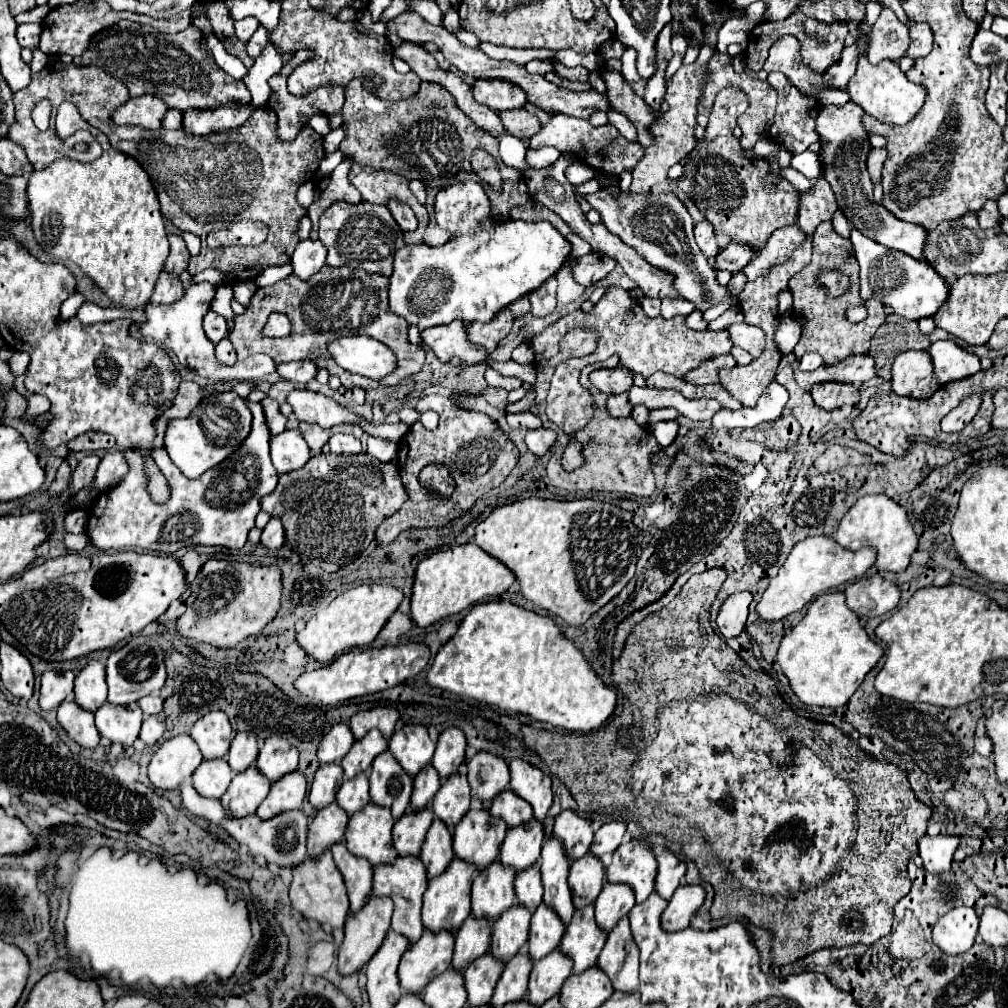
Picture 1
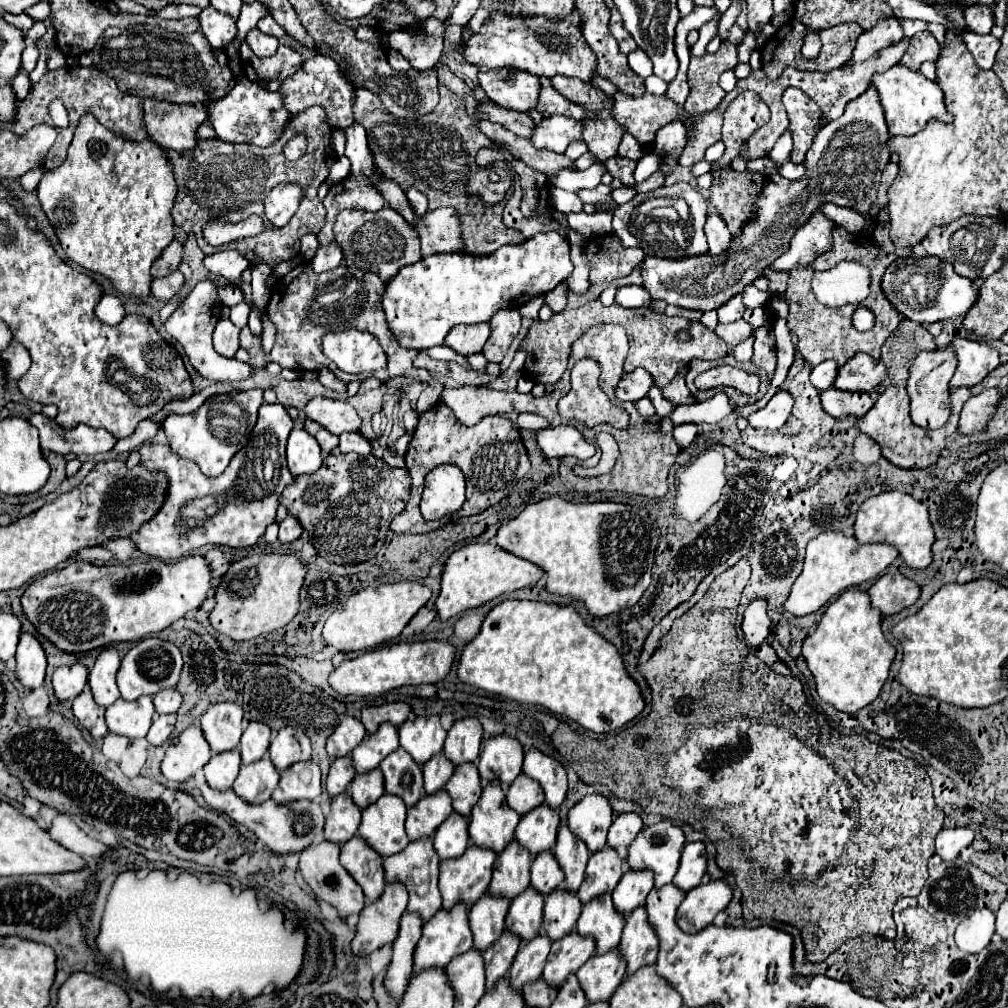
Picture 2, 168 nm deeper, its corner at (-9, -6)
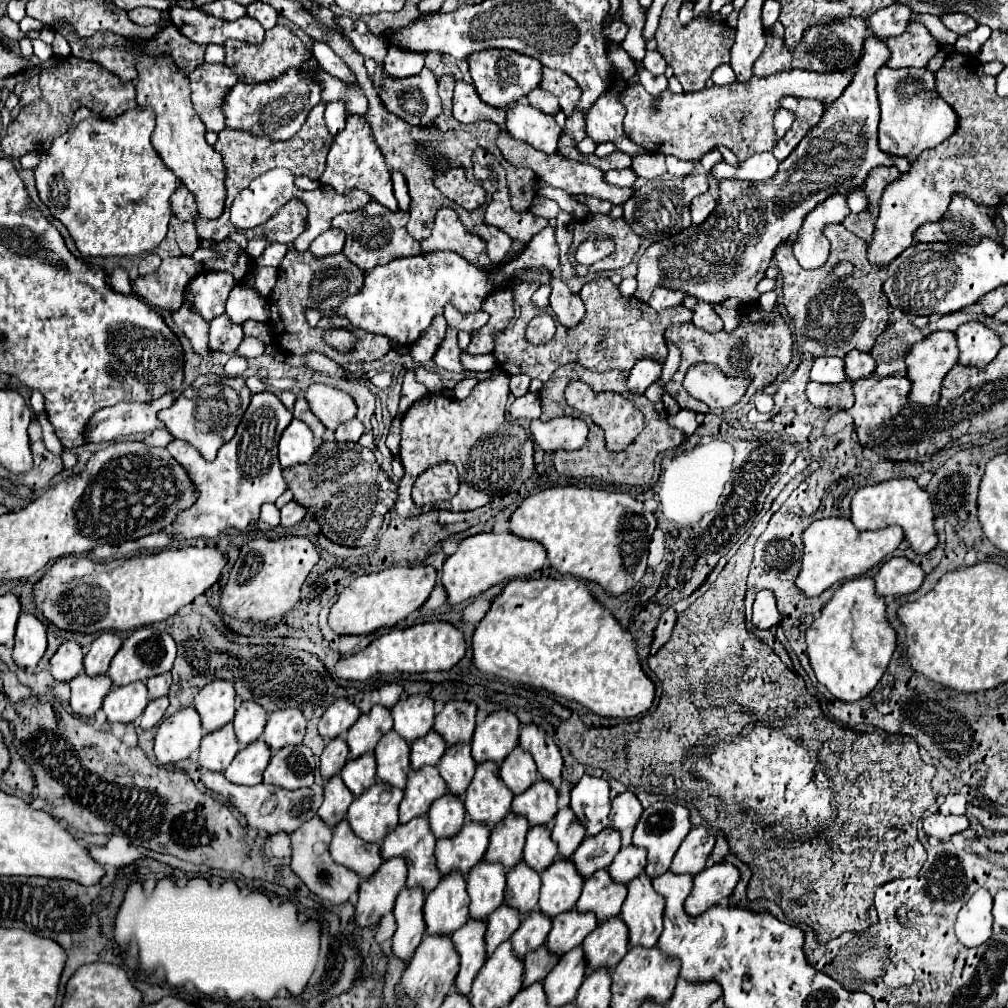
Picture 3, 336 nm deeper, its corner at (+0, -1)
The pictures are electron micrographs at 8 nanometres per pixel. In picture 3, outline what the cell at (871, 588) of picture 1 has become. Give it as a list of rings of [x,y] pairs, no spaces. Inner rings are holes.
[[[894,556],[886,560],[880,572],[874,576],[876,592],[880,596],[902,596],[916,592],[924,582],[924,570],[920,564],[904,556]]]

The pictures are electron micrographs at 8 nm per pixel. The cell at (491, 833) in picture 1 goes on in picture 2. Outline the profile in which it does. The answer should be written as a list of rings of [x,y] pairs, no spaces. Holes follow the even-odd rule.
[[[493,781],[483,789],[483,795],[471,813],[469,839],[473,845],[501,855],[511,843],[519,819],[521,817],[507,807],[503,787]]]

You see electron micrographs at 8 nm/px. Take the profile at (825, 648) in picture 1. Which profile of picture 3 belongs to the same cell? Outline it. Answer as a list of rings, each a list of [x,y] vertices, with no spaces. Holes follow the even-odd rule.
[[[860,576],[844,582],[822,608],[820,618],[806,632],[810,664],[820,684],[824,684],[838,700],[856,702],[868,696],[896,650],[896,632],[886,618],[886,602],[876,594],[874,578]]]

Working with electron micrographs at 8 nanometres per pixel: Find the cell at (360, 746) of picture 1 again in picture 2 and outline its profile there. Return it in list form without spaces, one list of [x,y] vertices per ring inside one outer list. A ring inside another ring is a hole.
[[[385,723],[377,729],[377,733],[367,735],[363,739],[363,743],[353,749],[351,759],[353,759],[353,767],[355,771],[367,773],[373,771],[375,767],[379,767],[379,763],[383,761],[383,757],[387,757],[389,753],[393,753],[399,747],[399,737],[397,737],[397,729],[391,723]]]

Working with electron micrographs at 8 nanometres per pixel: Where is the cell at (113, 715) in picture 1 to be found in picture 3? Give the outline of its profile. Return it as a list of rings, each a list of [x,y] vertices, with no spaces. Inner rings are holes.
[[[142,682],[126,684],[114,688],[102,704],[102,710],[108,716],[108,722],[134,722],[148,704],[148,690]]]

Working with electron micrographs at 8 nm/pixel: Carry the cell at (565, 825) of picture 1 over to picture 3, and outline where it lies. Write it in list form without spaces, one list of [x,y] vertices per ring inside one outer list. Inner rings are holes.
[[[582,776],[582,780],[572,788],[570,808],[586,826],[586,834],[596,836],[610,826],[610,784],[596,776]]]

